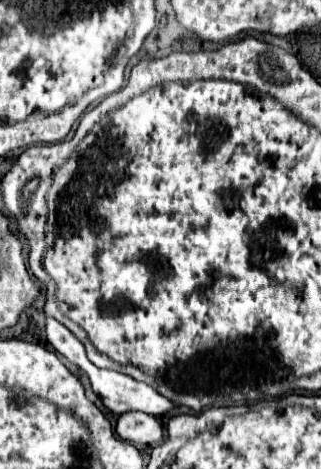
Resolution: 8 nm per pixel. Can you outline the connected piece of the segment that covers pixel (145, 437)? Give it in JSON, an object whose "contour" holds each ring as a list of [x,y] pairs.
{"contour":[[[132,411],[118,417],[116,433],[136,445],[158,445],[162,441],[162,423],[148,413]]]}

